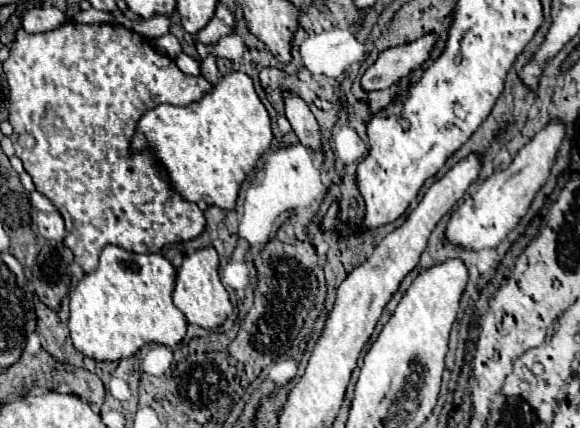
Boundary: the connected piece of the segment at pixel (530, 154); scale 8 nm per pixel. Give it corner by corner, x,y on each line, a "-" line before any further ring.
552,119
542,127
512,159
512,163
492,173
488,179
480,183
480,187
464,199
464,203
452,213
446,237
462,247
480,251
480,249
494,249
500,245
500,241
520,223
520,219
526,215
530,203
534,201
540,187
548,181
550,169
556,161
558,147
564,139
564,123
562,119

